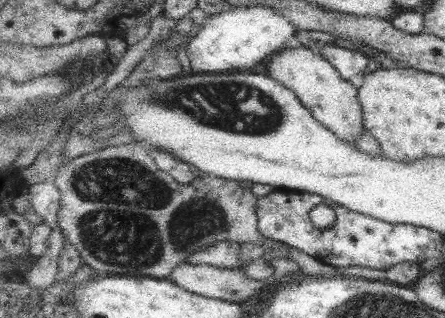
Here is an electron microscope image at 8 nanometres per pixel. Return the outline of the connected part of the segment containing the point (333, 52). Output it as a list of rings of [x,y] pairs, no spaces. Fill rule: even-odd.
[[[335,44],[326,45],[322,54],[343,74],[345,79],[350,80],[358,74],[365,74],[364,71],[370,64],[370,58],[362,52],[348,50]]]

